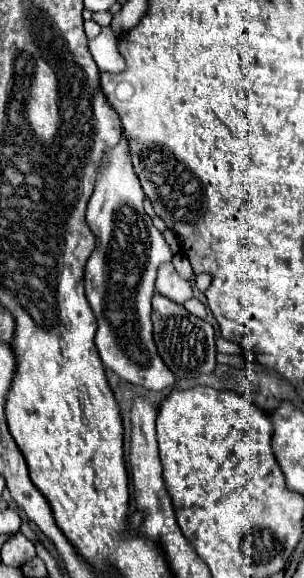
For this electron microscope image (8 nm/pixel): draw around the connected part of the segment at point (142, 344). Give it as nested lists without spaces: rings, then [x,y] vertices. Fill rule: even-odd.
[[[122,134],[120,142],[112,148],[108,148],[108,156],[104,156],[104,168],[100,168],[100,176],[96,178],[94,194],[88,202],[86,224],[92,228],[92,232],[96,236],[96,246],[84,266],[86,298],[96,316],[96,322],[98,322],[98,332],[96,332],[94,342],[96,342],[96,348],[98,348],[98,354],[100,354],[104,366],[114,370],[126,382],[160,392],[174,384],[174,374],[164,366],[162,358],[156,352],[154,340],[152,340],[150,300],[154,296],[156,270],[160,264],[172,260],[172,250],[164,242],[162,234],[154,228],[152,218],[144,212],[144,208],[142,208],[144,198],[146,196],[142,192],[142,186],[138,182],[138,176],[134,172],[132,160],[130,160],[130,148],[128,148],[126,136]]]

